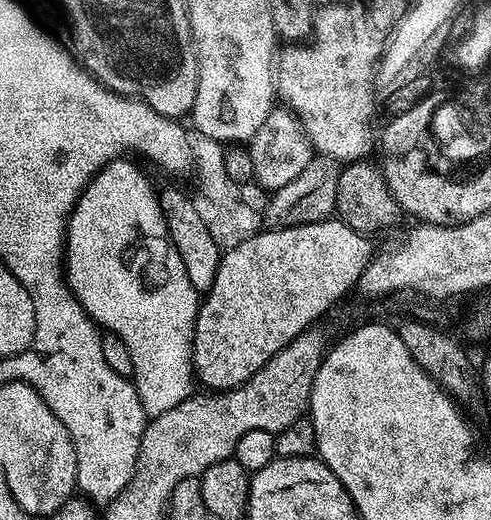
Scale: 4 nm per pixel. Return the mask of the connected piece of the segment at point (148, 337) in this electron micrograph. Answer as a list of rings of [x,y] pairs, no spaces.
[[[124,160],[103,166],[81,192],[81,198],[69,215],[63,244],[67,250],[67,286],[94,323],[127,343],[133,364],[131,380],[137,386],[146,418],[152,419],[194,396],[193,332],[199,295],[195,287],[191,287],[187,271],[183,271],[183,259],[179,259],[179,251],[169,238],[158,190],[149,186],[143,170]]]

